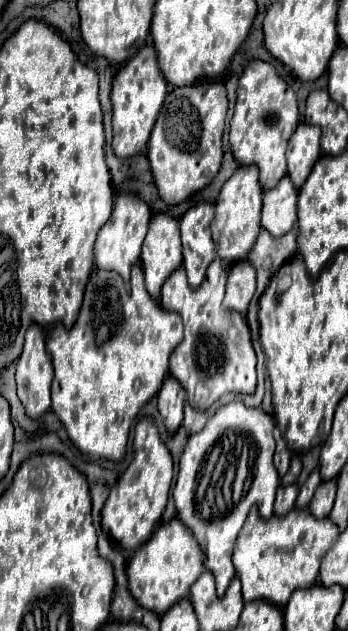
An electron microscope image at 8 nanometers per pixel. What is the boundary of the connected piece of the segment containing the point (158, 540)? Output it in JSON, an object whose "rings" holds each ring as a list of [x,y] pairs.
{"rings":[[[173,518],[171,522],[161,524],[151,536],[151,540],[145,542],[129,560],[129,590],[137,604],[149,608],[155,614],[165,614],[177,600],[189,596],[191,584],[197,580],[197,576],[203,574],[203,570],[203,552],[197,540],[181,524],[181,520]]]}

